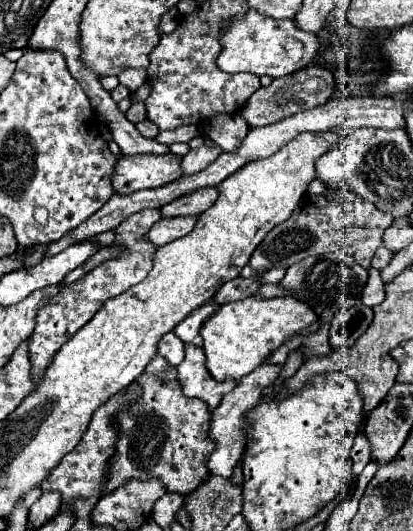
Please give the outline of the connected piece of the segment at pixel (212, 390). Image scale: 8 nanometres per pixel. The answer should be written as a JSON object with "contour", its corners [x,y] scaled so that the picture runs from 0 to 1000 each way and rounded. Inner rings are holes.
{"contour":[[[458,646],[448,650],[448,676],[429,687],[429,710],[443,729],[443,740],[453,748],[492,751],[511,774],[535,759],[550,736],[564,736],[574,729],[564,714],[521,721],[521,714],[511,714],[511,702],[496,691],[496,661]]]}

